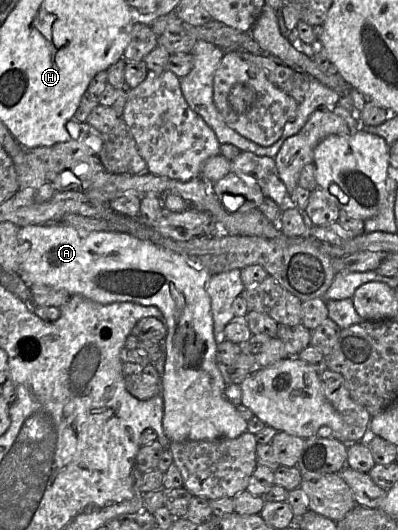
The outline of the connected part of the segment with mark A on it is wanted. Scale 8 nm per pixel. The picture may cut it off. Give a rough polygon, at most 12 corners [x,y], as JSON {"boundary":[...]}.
{"boundary":[[29,224],[28,284],[160,309],[170,442],[248,423],[217,368],[212,274],[119,231]]}

